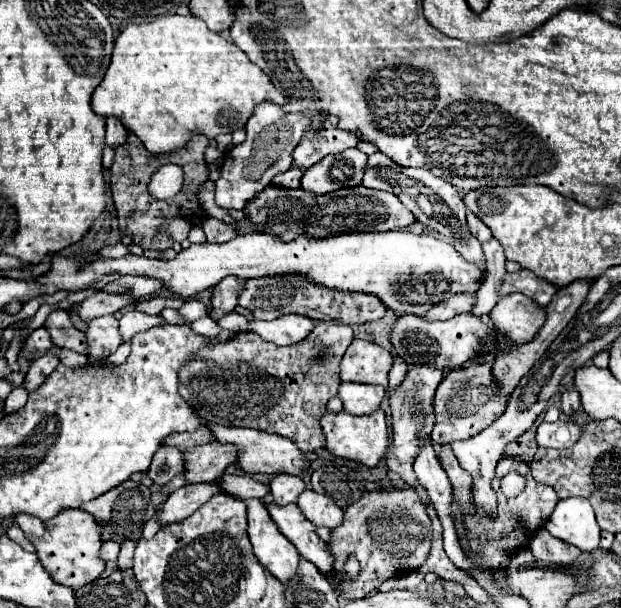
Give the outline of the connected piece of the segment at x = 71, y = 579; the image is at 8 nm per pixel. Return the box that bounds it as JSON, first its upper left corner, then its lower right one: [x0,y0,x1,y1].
[16,509,106,591]

